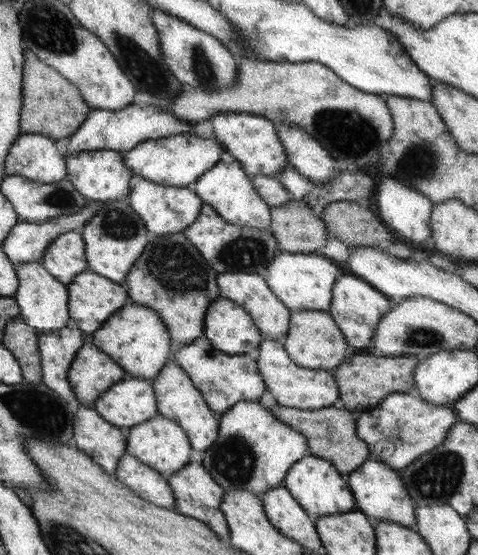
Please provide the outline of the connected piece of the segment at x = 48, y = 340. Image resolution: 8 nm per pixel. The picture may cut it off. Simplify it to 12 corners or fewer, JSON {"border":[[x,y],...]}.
{"border":[[81,329],[39,332],[42,382],[76,399],[69,371],[85,343]]}

